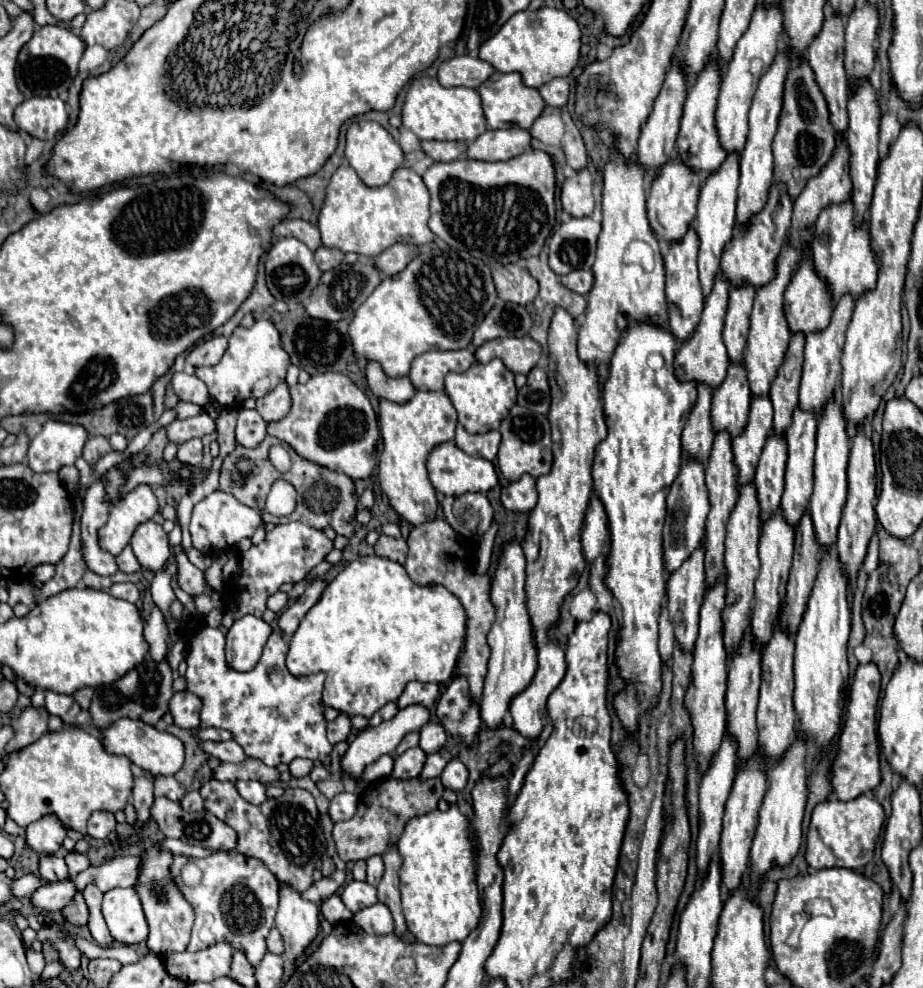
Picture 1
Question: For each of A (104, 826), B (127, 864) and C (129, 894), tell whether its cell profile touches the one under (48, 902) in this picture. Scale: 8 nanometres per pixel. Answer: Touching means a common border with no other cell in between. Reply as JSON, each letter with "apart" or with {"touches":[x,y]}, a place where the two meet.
{"A":"apart","B":{"touches":[74,883]},"C":"apart"}

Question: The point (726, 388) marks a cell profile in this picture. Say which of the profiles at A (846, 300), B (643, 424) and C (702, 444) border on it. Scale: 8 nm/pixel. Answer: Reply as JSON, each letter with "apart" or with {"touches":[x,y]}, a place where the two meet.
{"A":"apart","B":"apart","C":{"touches":[710,412]}}

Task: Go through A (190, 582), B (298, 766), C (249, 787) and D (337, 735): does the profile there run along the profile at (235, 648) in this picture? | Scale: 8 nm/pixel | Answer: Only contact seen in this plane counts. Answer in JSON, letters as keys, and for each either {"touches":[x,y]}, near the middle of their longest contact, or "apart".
{"A":"apart","B":"apart","C":"apart","D":"apart"}

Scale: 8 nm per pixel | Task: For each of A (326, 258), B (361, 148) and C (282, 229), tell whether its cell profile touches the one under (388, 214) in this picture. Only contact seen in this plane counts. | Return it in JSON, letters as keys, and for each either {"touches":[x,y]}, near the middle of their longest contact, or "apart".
{"A":{"touches":[334,247]},"B":{"touches":[366,183]},"C":{"touches":[319,232]}}

